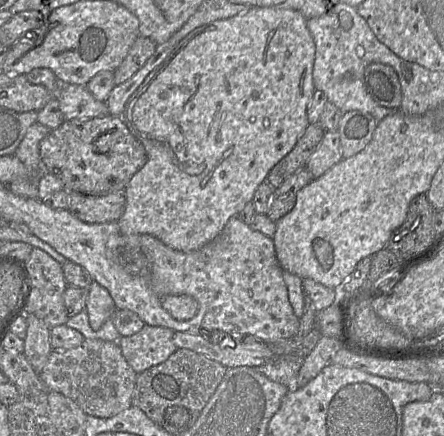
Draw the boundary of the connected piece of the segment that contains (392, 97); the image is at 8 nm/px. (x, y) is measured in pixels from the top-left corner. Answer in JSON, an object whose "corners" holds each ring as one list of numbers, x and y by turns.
{"corners":[[371,63,364,71,364,83,368,93,379,105,399,109,402,89,398,74,393,67,383,63]]}

